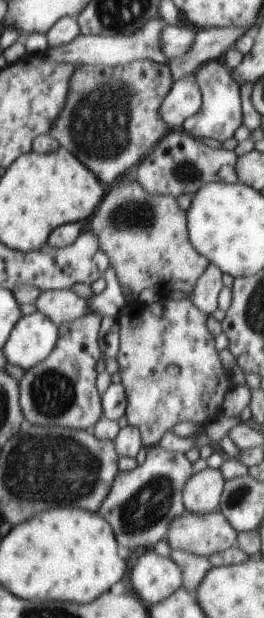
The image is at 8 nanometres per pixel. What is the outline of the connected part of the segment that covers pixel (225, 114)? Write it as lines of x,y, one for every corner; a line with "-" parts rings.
217,60
200,64
200,69
197,73
193,73
193,78
200,90
200,107
197,114
183,121
181,130
196,139
211,138
222,143
233,136
233,132
241,126
241,120
243,120
237,82
231,78
229,69
225,68
224,64
219,64

